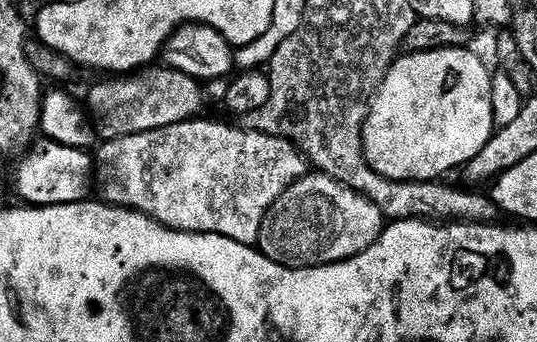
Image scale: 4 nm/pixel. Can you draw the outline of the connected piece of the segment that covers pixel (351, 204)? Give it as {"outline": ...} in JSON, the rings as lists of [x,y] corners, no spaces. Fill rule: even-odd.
{"outline":[[[310,172],[305,178],[282,192],[266,215],[262,232],[258,238],[257,249],[265,258],[280,262],[287,268],[305,268],[308,266],[331,266],[334,262],[346,262],[355,258],[374,244],[386,227],[386,219],[376,204],[362,194],[339,185],[330,175]]]}

